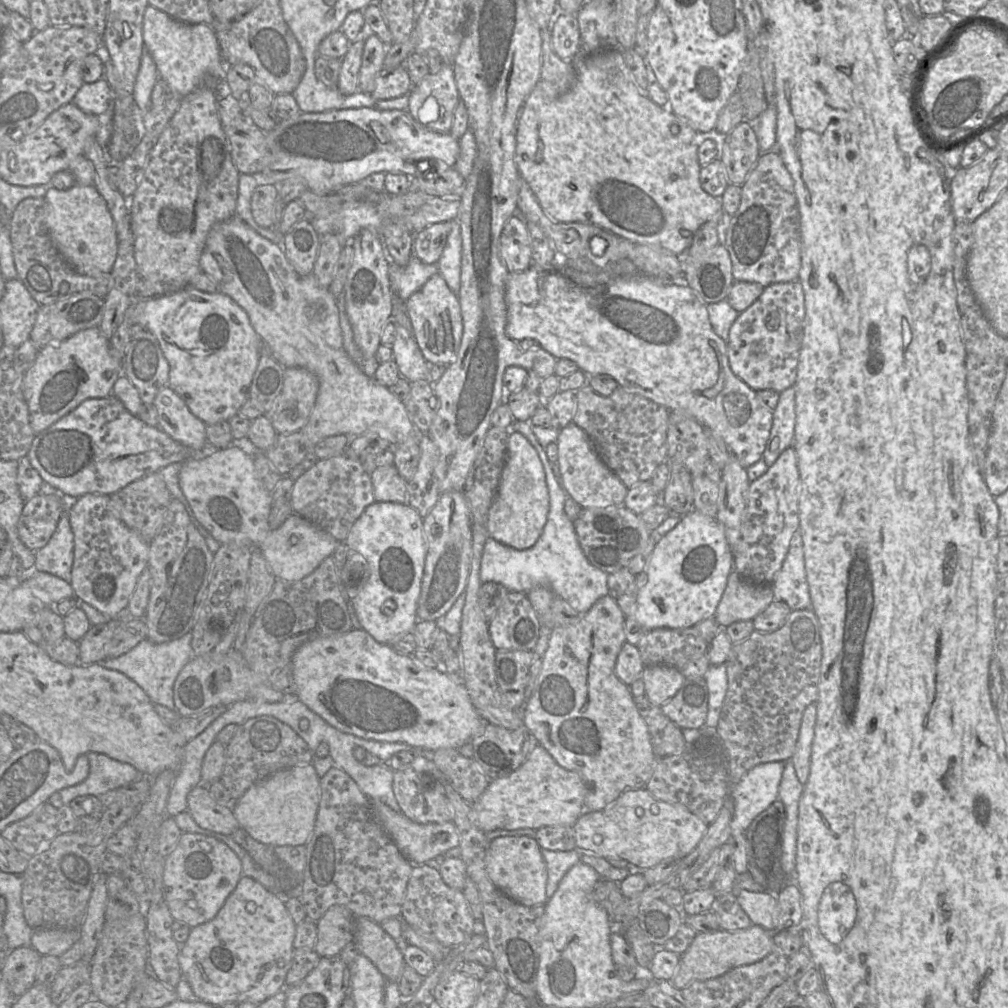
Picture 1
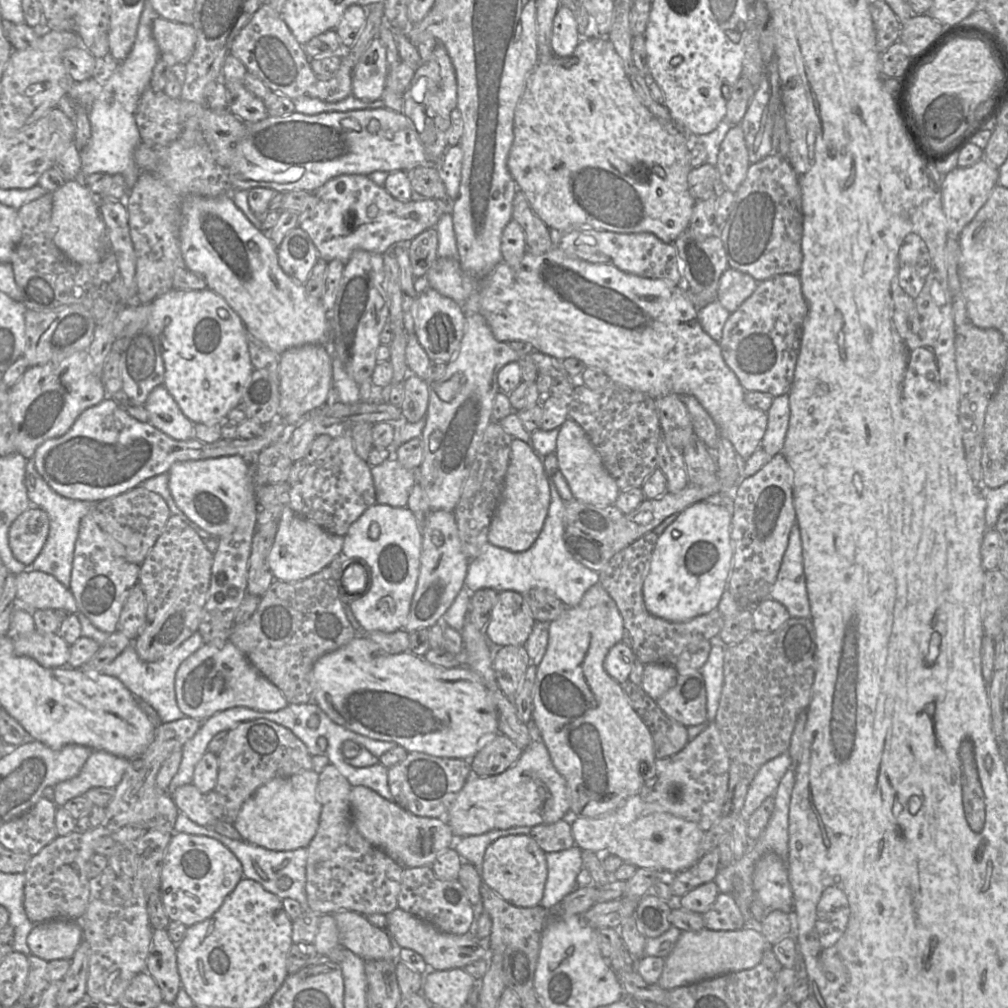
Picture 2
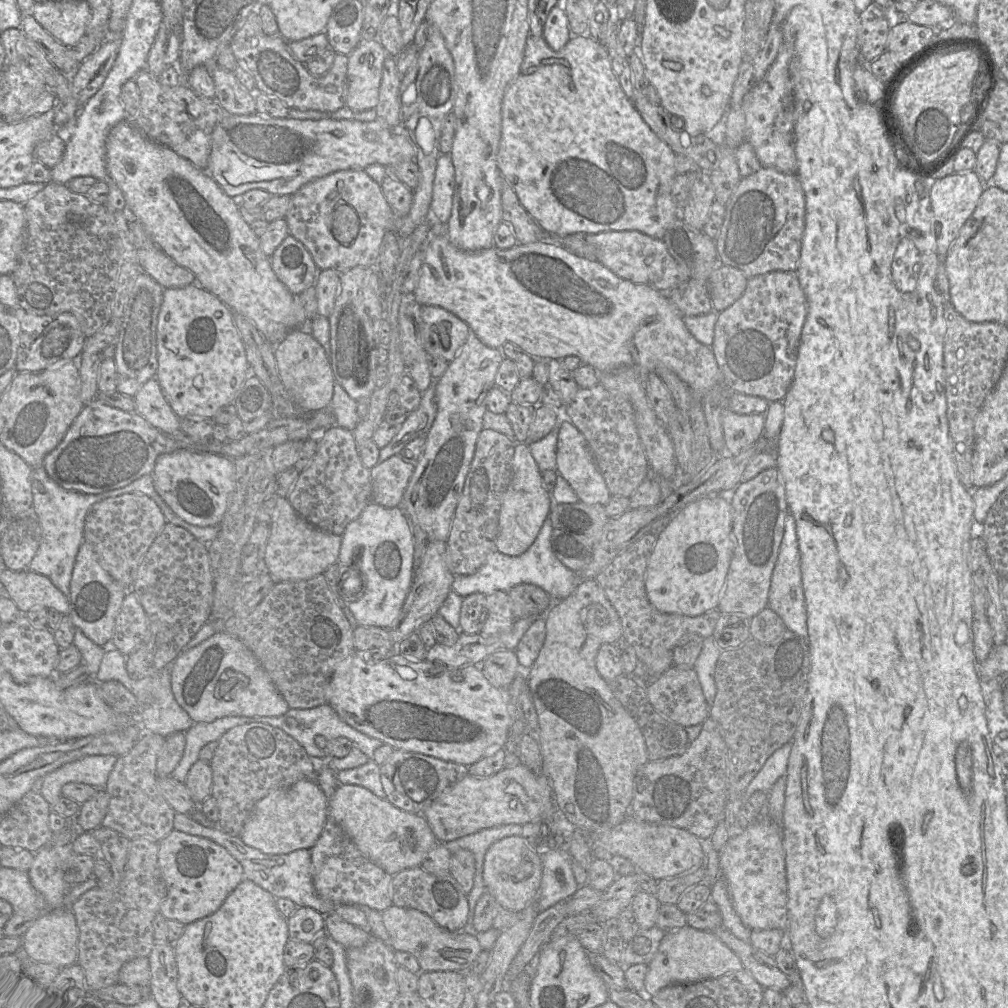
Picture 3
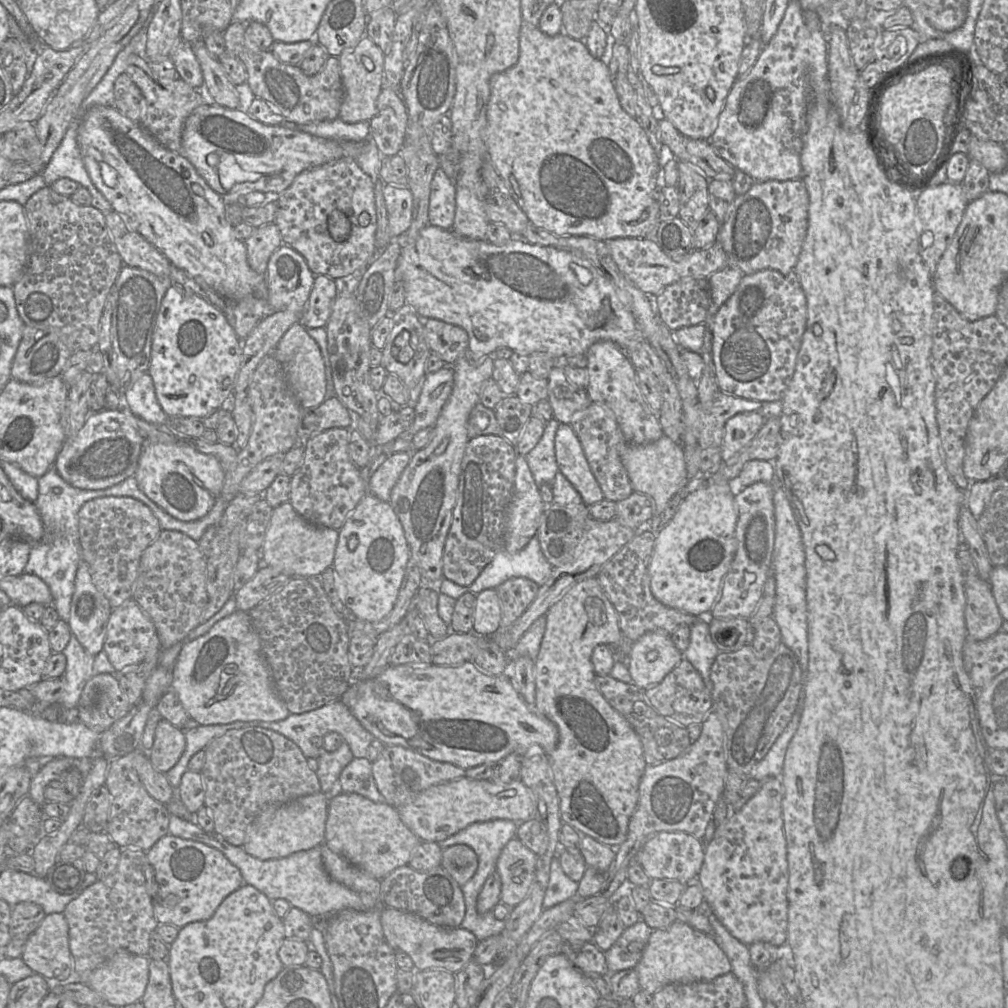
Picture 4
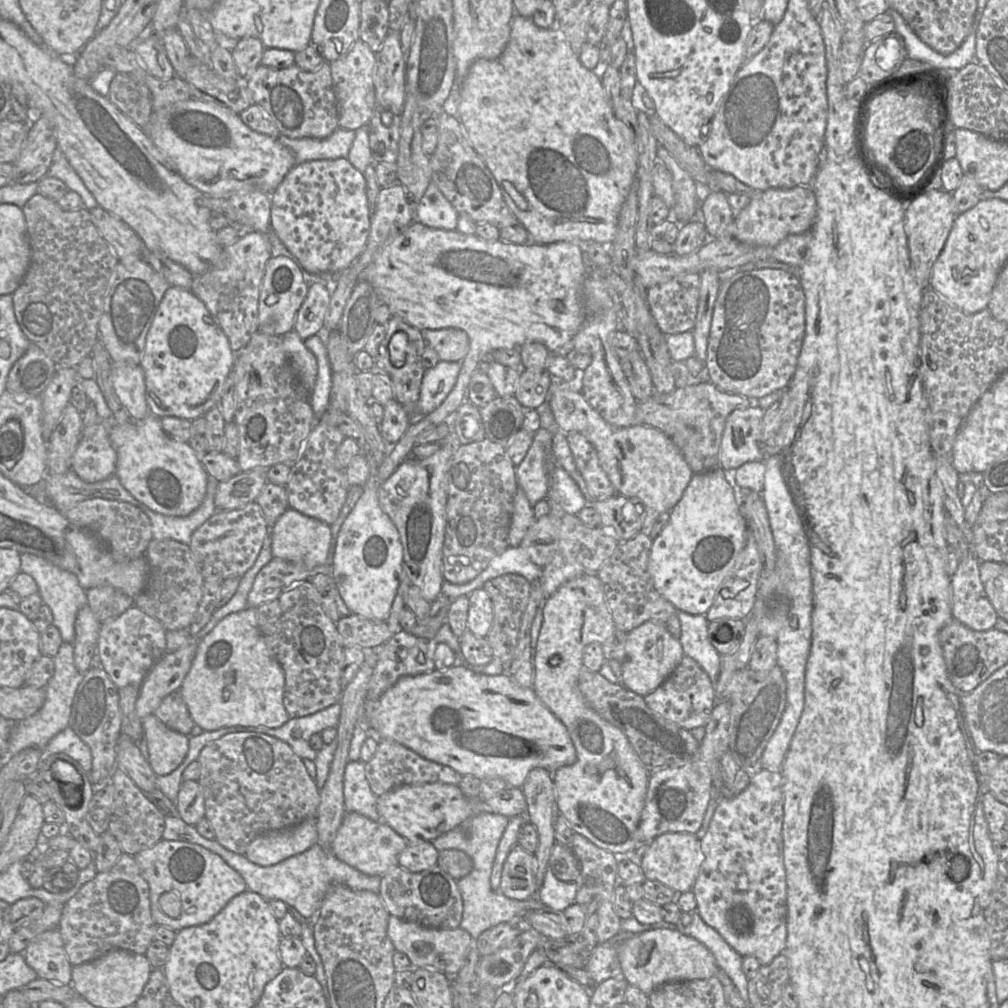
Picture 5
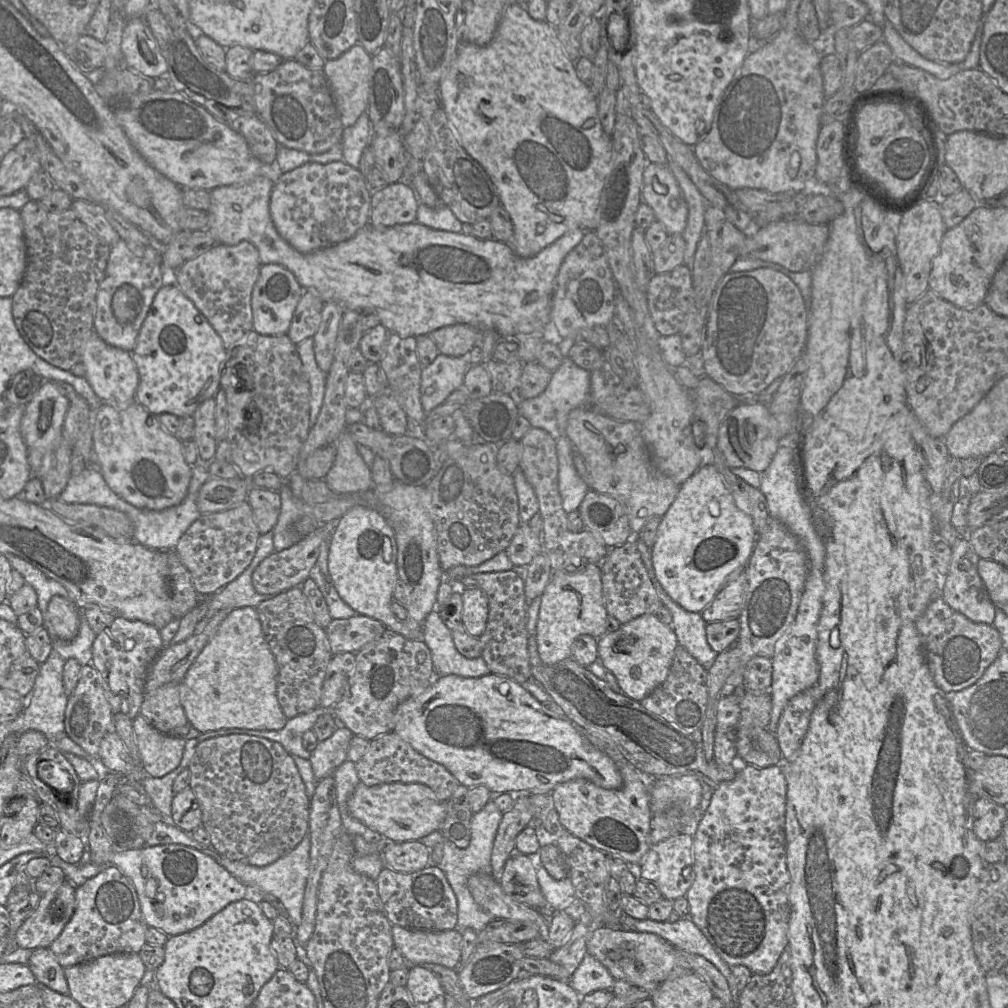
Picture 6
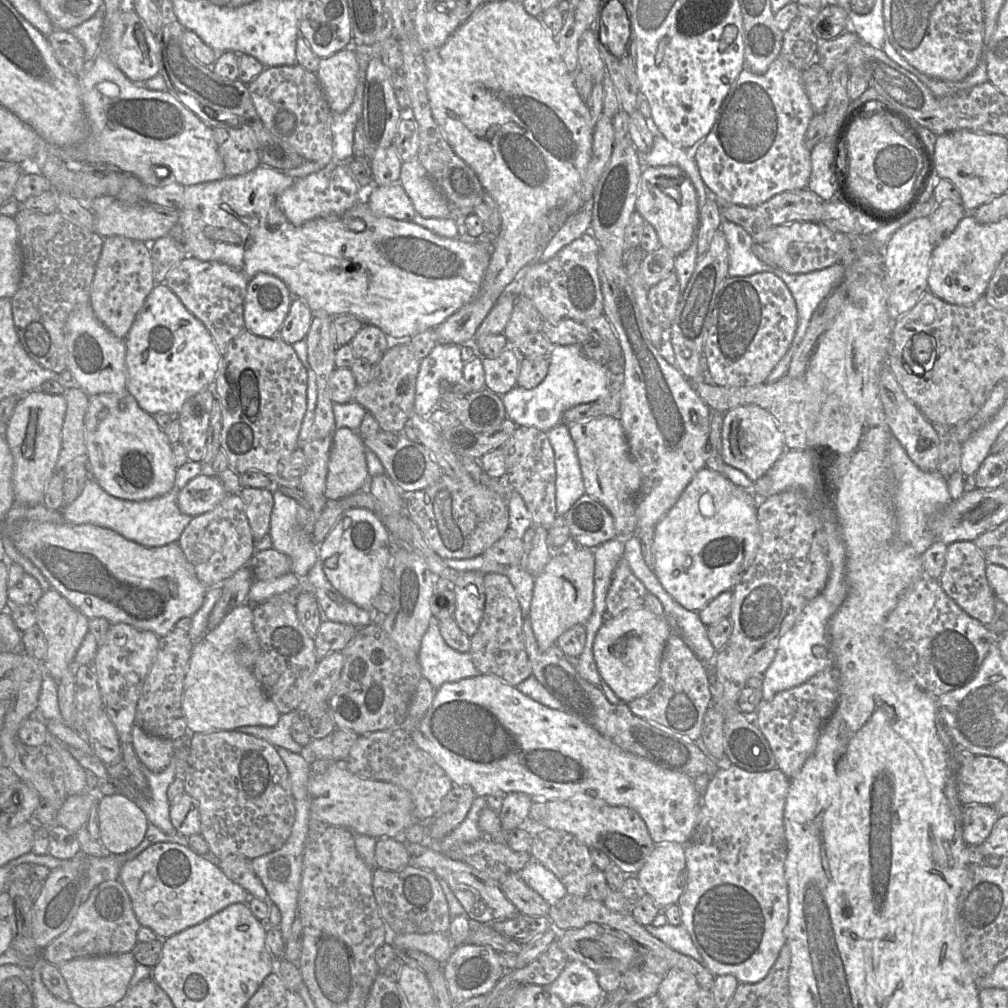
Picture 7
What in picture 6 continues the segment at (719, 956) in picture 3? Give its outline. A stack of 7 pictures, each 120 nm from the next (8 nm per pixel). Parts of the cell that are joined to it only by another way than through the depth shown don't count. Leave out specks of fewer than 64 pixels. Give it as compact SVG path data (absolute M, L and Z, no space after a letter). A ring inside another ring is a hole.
M599 927L589 933L586 945L587 953L600 961L615 980L625 980L633 986L654 991L669 977L692 972L682 954L689 952L676 948L655 933Z

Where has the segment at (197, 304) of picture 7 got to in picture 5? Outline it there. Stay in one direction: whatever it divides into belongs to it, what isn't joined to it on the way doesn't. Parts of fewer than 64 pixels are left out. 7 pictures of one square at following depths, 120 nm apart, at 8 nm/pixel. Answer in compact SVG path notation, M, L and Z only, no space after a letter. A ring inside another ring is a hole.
M244 231L236 242L222 249L215 267L204 274L193 276L190 291L204 303L213 321L227 336L234 352L242 349L258 330L260 284L265 265L274 253L266 235Z

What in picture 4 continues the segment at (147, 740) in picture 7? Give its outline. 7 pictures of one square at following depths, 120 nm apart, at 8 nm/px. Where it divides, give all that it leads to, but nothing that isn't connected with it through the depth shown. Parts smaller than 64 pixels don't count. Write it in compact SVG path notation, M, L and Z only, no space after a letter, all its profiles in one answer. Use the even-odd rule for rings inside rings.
M162 719L155 729L148 757L156 770L166 774L177 764L185 748L185 730Z

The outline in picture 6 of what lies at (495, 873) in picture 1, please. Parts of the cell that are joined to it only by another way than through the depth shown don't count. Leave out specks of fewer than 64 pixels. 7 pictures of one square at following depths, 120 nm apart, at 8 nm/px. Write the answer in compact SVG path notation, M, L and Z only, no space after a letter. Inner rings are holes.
M514 852L505 863L498 878L502 889L513 899L533 908L546 905L538 879L534 857Z

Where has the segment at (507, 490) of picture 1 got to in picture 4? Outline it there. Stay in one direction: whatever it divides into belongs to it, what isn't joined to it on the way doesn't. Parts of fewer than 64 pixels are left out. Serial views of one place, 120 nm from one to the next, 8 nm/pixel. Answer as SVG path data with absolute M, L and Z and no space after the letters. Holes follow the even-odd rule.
M517 455L515 481L508 506L505 547L509 553L521 551L537 535L545 505L525 456Z

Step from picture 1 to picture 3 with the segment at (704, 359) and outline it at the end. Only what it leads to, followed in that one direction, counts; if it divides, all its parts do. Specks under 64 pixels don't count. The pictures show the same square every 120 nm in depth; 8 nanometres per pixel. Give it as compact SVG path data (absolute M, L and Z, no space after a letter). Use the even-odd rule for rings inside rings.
M447 235L432 236L425 244L423 251L424 260L420 269L418 285L414 291L416 301L421 306L439 306L453 313L466 322L478 339L490 348L500 349L505 343L513 343L520 347L524 353L534 359L540 360L563 360L568 356L577 356L583 364L593 367L598 373L628 367L634 369L644 377L645 375L654 373L658 367L665 367L674 372L691 389L692 393L698 395L700 398L713 388L724 389L725 398L729 394L712 347L700 343L688 331L684 323L684 316L680 314L666 293L660 292L648 285L636 284L622 279L596 260L579 257L555 242L544 241L530 244L518 243L514 247L505 250L493 246L476 252L467 252L456 247ZM726 406L722 415L725 453L737 455L756 443L764 433L764 414L738 414Z

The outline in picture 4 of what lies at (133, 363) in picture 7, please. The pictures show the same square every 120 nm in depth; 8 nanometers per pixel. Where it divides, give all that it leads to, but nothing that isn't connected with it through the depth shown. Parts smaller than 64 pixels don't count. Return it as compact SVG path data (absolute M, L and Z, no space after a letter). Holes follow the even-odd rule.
M172 284L165 292L160 309L156 318L152 335L151 359L148 374L152 377L156 398L162 410L172 417L204 418L212 412L221 408L224 400L233 392L235 379L242 360L242 341L238 339L235 331L228 323L223 312L208 303L191 290L186 290L183 286Z

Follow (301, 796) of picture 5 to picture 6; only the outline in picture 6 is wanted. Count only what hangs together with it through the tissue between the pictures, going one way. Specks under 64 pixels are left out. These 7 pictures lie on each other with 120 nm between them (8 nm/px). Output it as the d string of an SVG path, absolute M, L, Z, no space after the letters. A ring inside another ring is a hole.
M229 734L206 739L200 742L195 750L194 756L187 767L190 771L190 788L195 793L201 807L202 826L210 836L212 848L222 856L230 860L245 860L251 854L258 850L263 851L285 851L285 853L294 849L309 834L309 814L310 802L306 794L304 782L300 776L298 768L292 755L278 742L248 734Z

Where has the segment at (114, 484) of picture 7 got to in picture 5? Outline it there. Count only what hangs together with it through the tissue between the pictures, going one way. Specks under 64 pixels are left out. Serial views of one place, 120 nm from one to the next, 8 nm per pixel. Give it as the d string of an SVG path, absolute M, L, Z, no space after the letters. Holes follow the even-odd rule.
M149 414L141 420L114 423L109 429L109 439L117 454L115 475L138 501L169 516L189 515L201 504L207 490L208 473L188 442L177 441L163 430L160 417Z

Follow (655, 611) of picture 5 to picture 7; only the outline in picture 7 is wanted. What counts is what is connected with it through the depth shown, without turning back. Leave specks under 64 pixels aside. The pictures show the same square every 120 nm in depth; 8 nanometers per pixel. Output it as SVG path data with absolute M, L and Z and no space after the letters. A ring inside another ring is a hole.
M622 558L617 564L606 596L606 611L617 617L628 609L644 607L648 591Z

